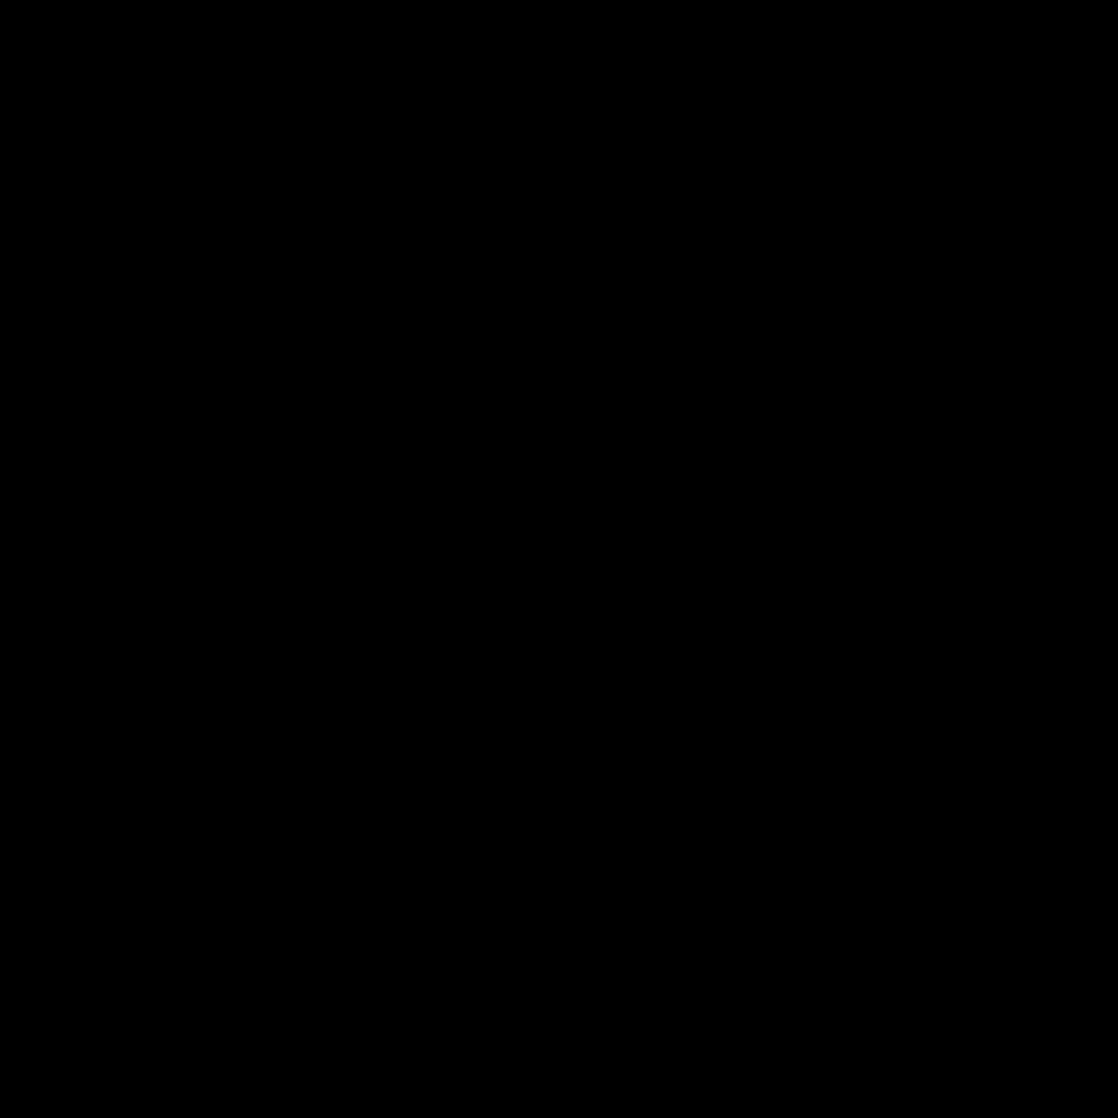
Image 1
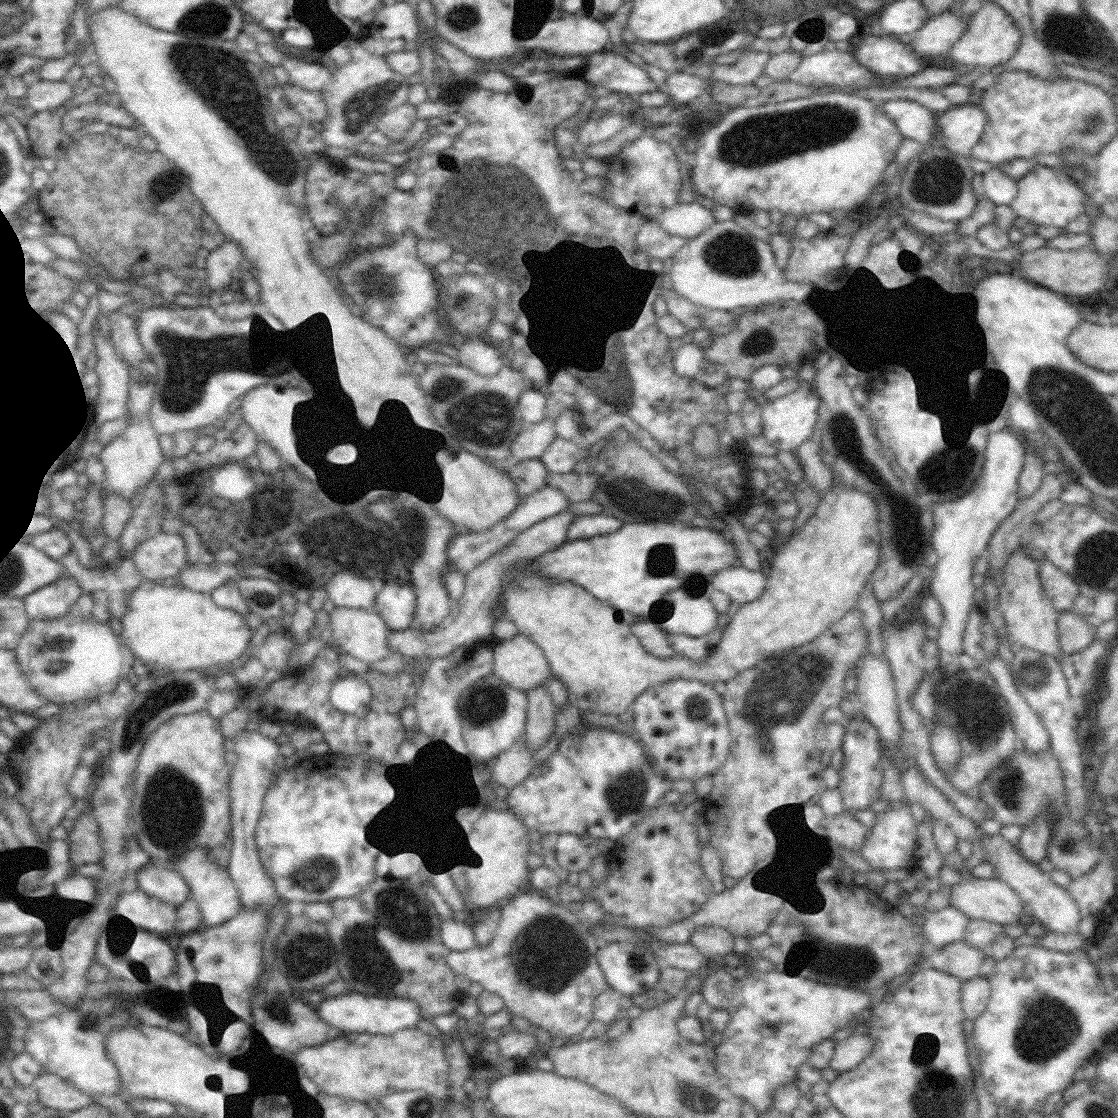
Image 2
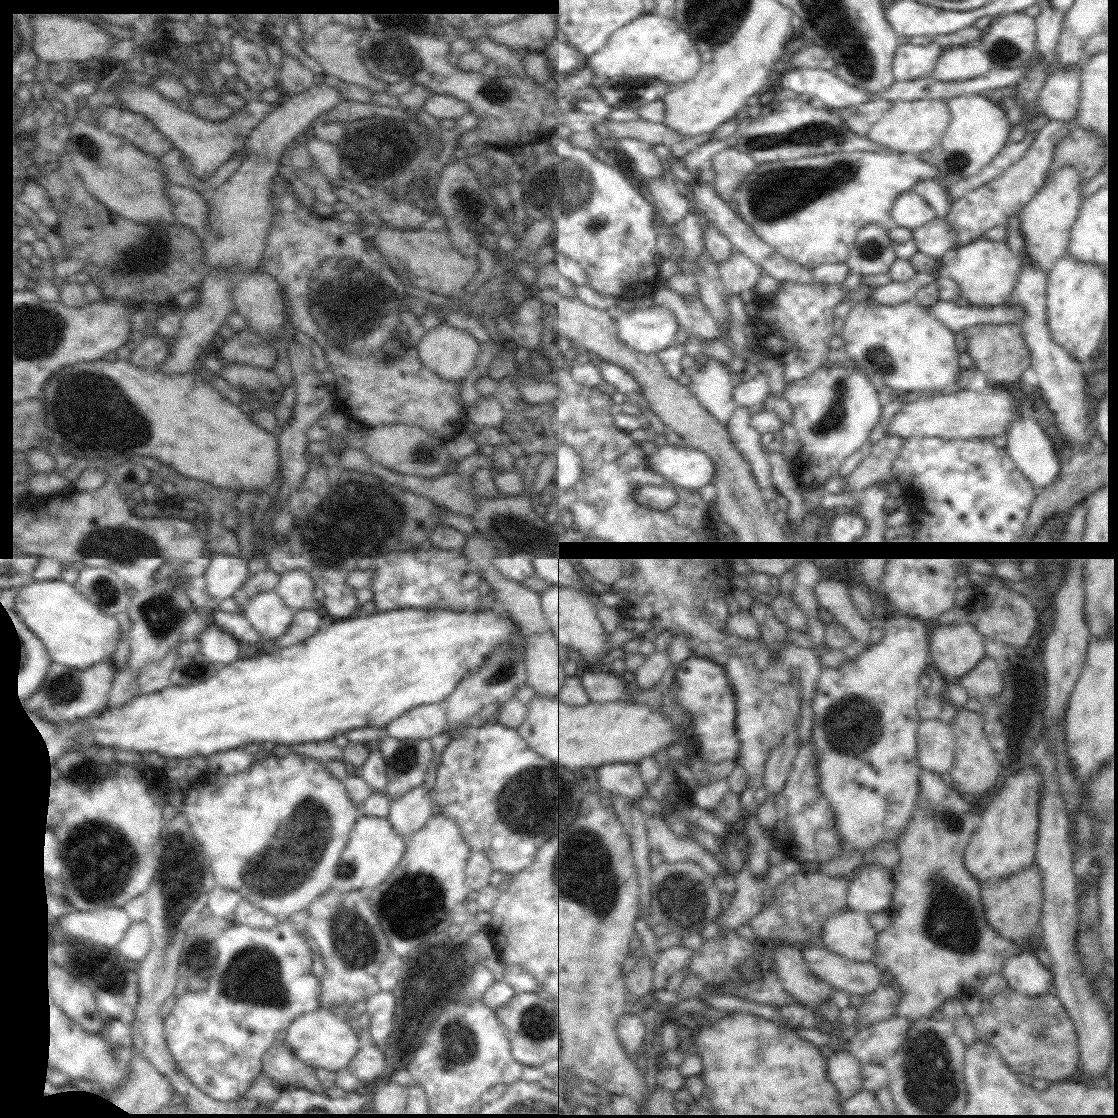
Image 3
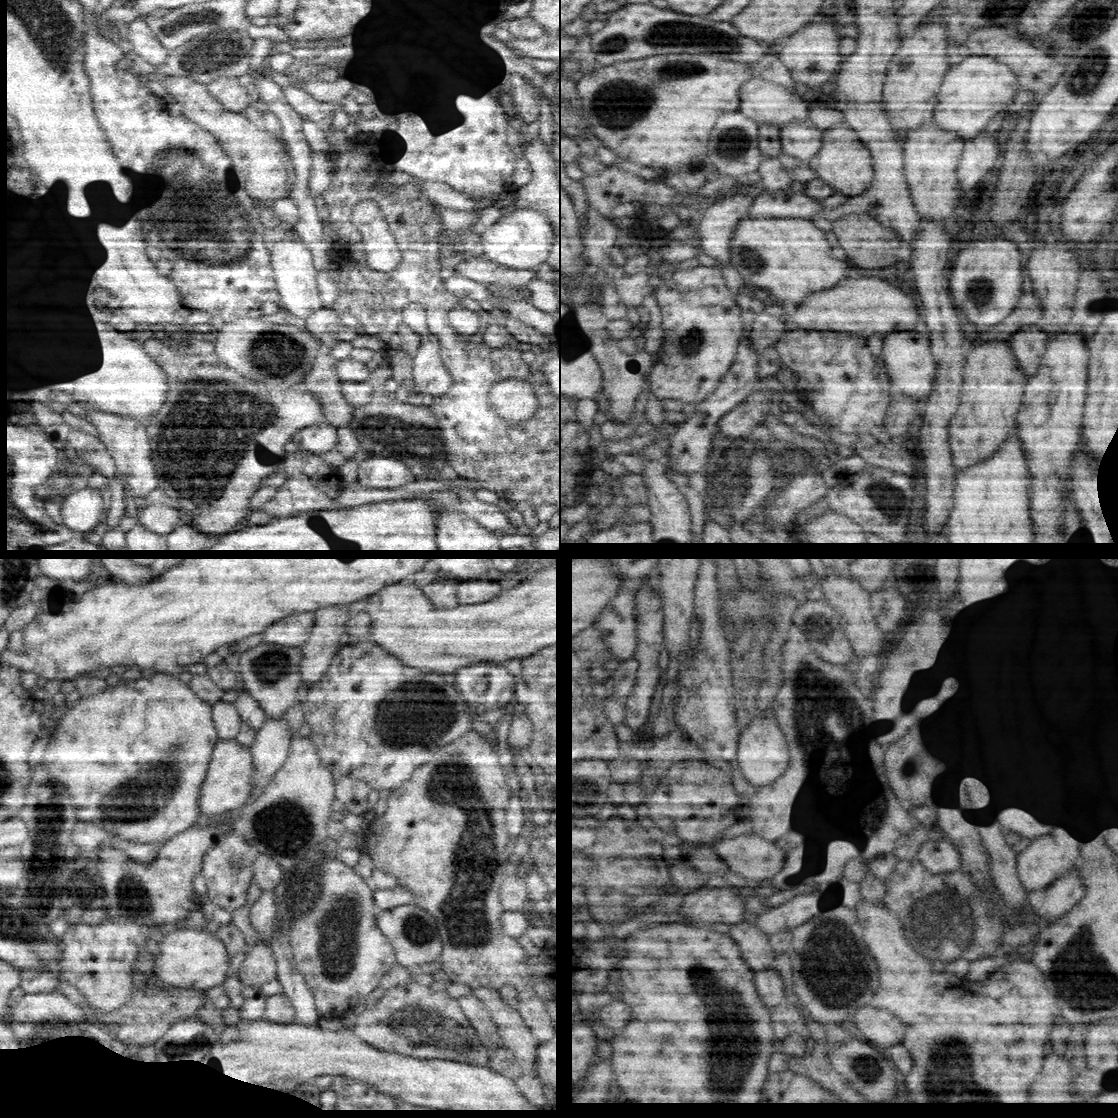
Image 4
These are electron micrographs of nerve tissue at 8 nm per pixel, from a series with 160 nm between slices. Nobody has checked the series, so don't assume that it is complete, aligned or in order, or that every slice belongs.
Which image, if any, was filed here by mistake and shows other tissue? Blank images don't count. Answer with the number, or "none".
none

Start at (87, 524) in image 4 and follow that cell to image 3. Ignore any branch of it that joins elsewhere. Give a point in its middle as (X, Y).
(228, 572)

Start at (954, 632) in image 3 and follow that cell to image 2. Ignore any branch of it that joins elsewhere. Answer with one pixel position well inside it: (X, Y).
(1063, 590)

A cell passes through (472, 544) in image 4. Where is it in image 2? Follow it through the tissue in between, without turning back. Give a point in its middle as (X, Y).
(686, 611)

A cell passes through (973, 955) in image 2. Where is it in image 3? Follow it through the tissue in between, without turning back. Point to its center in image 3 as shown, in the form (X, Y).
(847, 1073)

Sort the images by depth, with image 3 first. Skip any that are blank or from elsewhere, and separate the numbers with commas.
3, 4, 2

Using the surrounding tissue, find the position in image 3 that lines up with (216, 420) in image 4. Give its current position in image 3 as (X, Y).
(368, 523)

